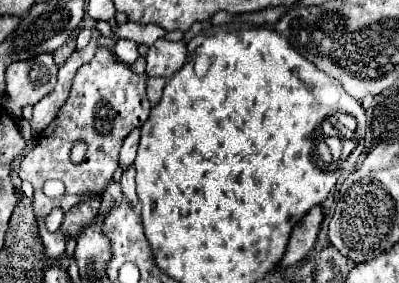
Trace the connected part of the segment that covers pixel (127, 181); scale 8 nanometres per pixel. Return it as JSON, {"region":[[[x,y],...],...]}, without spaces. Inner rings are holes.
{"region":[[[130,167],[128,171],[122,173],[120,185],[122,185],[124,197],[128,197],[128,203],[130,203],[132,207],[136,207],[136,205],[138,205],[138,195],[136,195],[136,187],[134,187],[134,167]]]}

